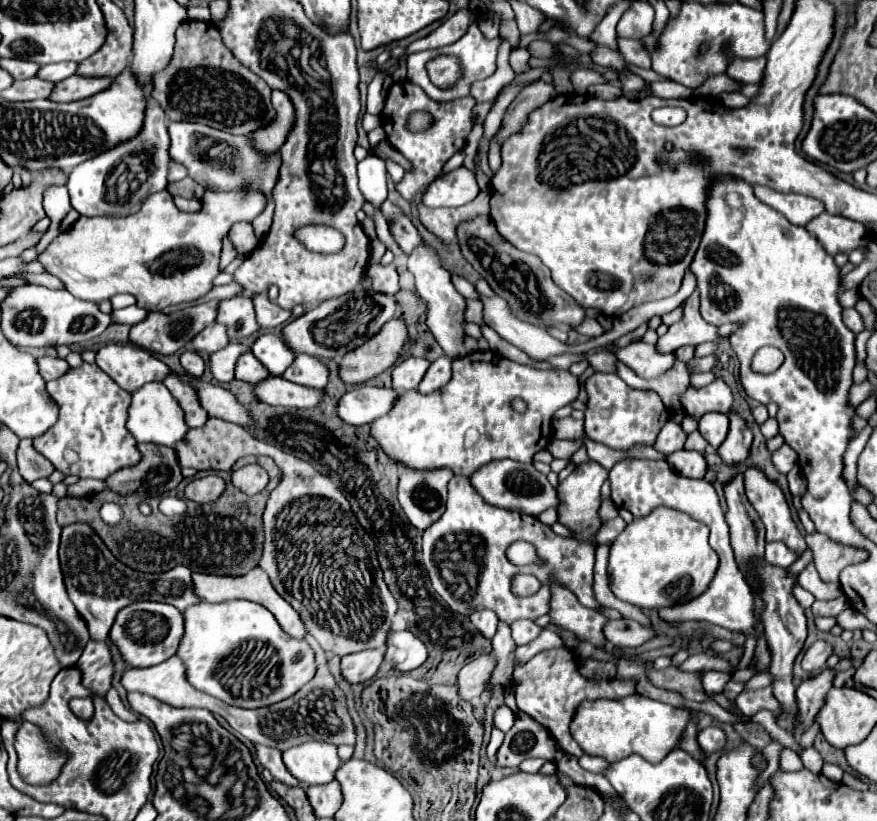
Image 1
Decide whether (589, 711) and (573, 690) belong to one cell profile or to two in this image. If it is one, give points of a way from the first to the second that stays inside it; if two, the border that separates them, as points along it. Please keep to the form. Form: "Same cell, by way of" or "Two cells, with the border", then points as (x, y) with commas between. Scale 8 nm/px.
Two cells, with the border (585, 753), (570, 732), (570, 724), (579, 707), (585, 701), (599, 699), (619, 700), (636, 693)

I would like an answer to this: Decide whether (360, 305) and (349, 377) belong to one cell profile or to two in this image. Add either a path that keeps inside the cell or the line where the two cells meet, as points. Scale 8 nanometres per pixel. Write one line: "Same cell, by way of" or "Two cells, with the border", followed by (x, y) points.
Two cells, with the border (339, 362), (348, 352), (363, 346), (370, 338), (373, 338), (382, 329), (384, 324), (387, 324), (395, 317)

